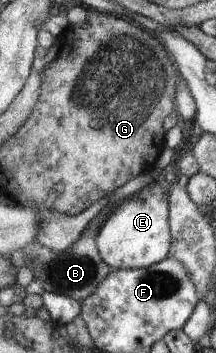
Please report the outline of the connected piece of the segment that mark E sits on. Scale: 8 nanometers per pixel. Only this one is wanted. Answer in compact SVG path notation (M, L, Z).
M154 181L131 195L132 199L120 201L109 217L100 225L95 236L95 247L101 261L112 270L138 269L163 261L170 249L170 233L166 207L168 193Z

